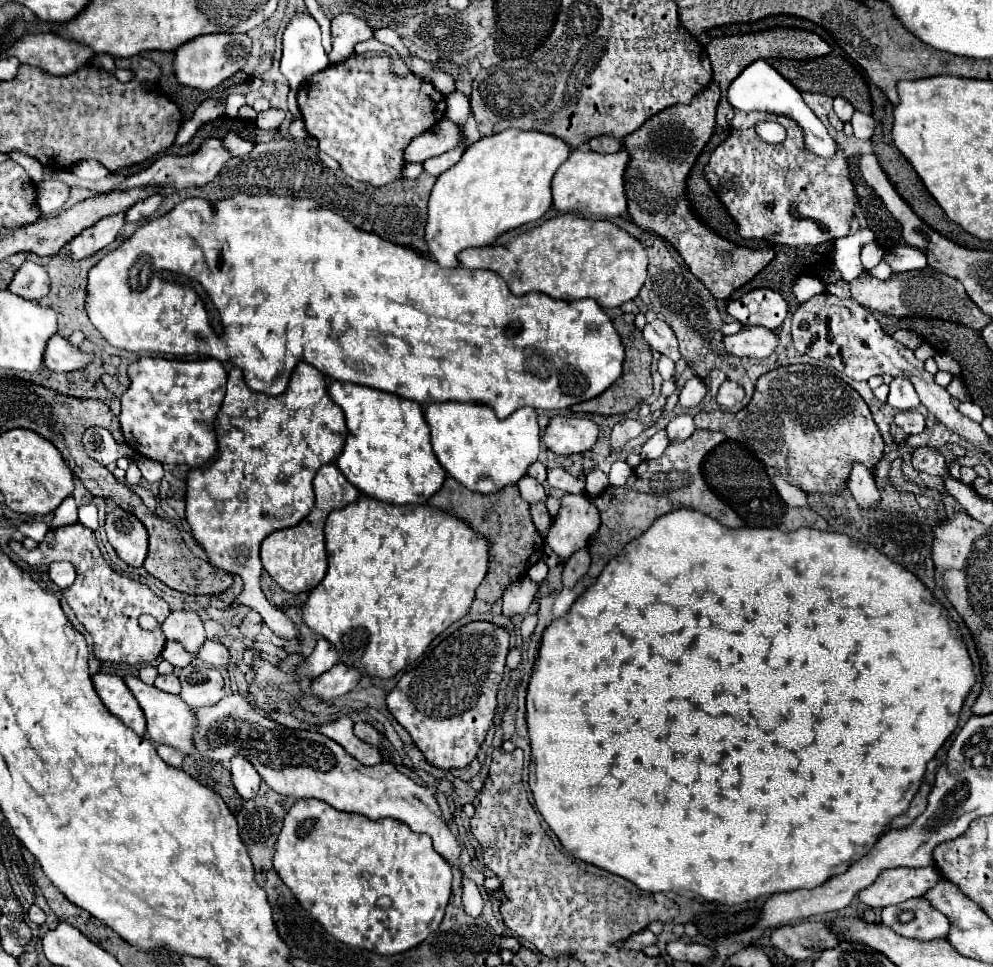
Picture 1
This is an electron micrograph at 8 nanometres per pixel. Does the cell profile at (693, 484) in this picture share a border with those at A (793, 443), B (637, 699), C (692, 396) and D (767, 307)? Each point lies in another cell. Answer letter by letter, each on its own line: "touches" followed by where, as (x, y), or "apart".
A: touches (712, 430)
B: touches (631, 541)
C: apart
D: apart

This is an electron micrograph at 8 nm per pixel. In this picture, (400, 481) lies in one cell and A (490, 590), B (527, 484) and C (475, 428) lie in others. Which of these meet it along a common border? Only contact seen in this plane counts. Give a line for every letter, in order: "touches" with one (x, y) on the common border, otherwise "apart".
A: touches (438, 490)
B: apart
C: touches (431, 443)

